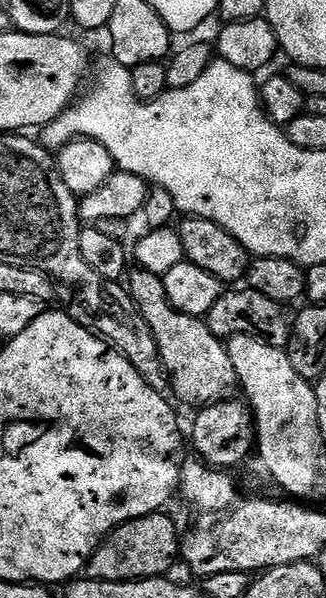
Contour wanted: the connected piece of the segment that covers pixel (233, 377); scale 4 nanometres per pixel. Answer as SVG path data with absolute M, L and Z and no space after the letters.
M132 269L125 285L141 316L145 316L145 324L149 324L153 340L157 340L163 368L169 379L170 393L175 393L174 401L184 402L187 406L195 406L194 408L228 401L234 395L231 393L236 393L237 390L237 372L233 368L233 360L229 360L224 339L213 336L204 319L177 312L177 308L169 304L162 277L153 272Z

